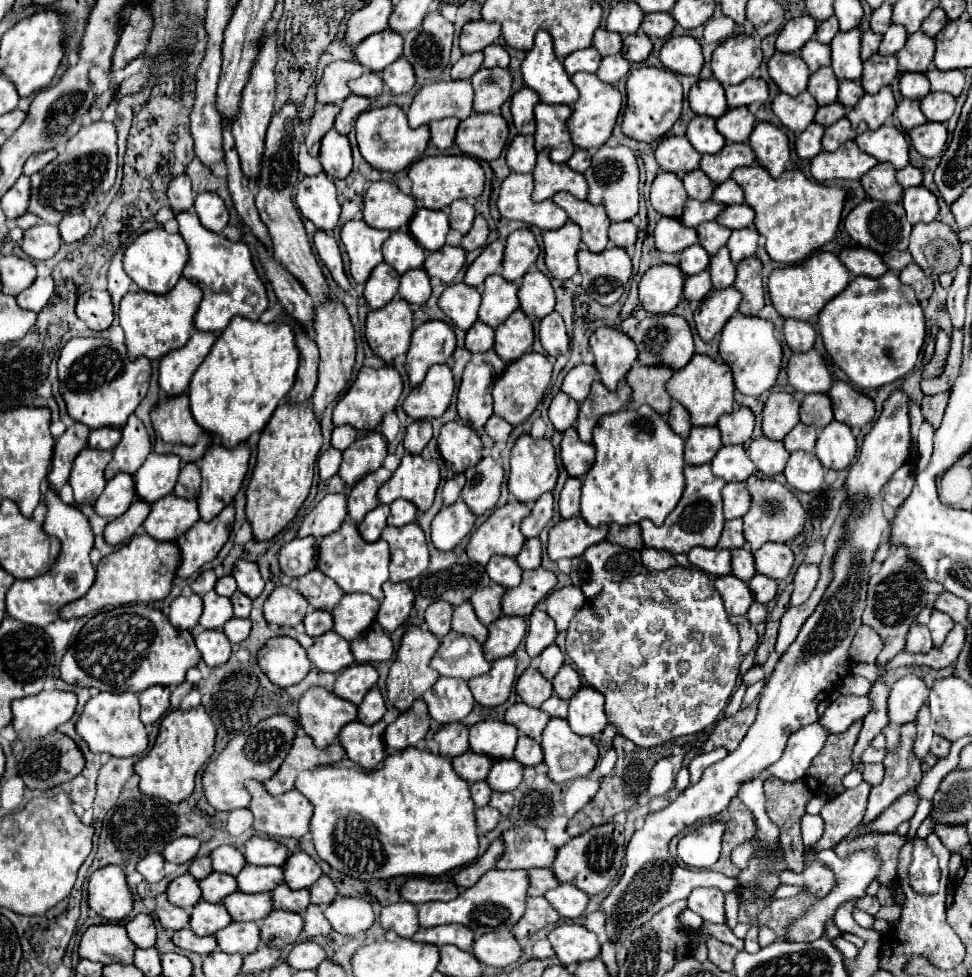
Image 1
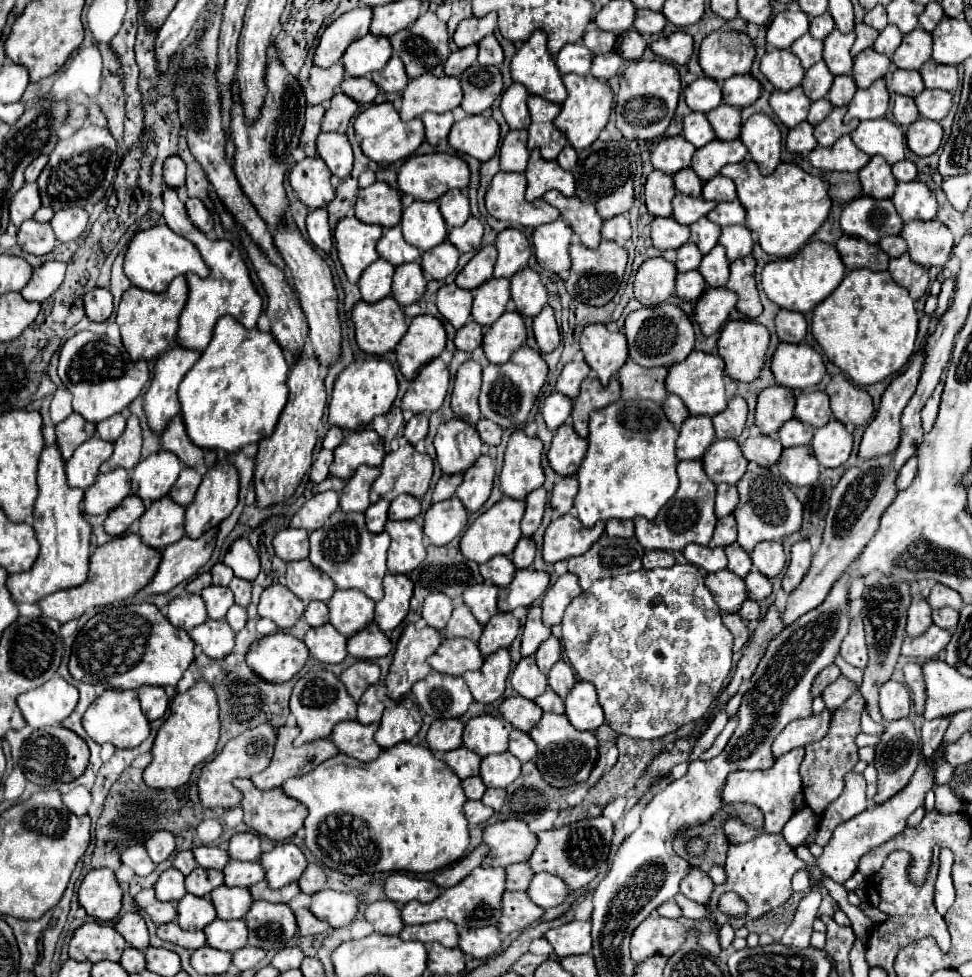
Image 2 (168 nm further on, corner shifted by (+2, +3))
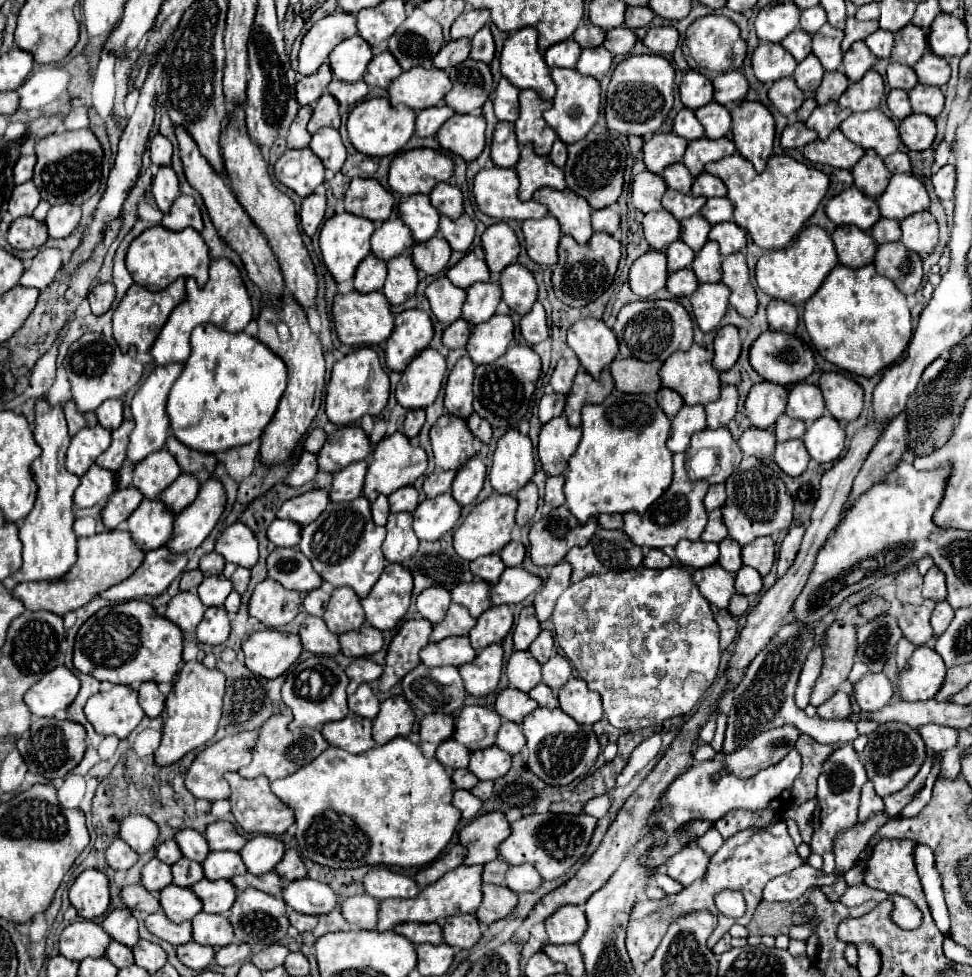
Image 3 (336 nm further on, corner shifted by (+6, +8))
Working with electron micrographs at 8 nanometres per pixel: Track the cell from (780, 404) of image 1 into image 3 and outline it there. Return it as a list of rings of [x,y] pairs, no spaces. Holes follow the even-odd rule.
[[[774,382],[754,384],[746,398],[746,404],[744,404],[746,418],[756,428],[770,428],[770,426],[774,426],[776,418],[780,414],[784,414],[786,400],[788,400],[786,386],[780,386]]]

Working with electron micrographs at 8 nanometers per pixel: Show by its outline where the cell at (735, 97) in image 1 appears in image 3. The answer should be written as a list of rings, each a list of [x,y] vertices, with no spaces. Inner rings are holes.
[[[724,72],[714,78],[714,100],[724,106],[732,106],[738,100],[744,100],[748,92],[748,82],[742,72]]]

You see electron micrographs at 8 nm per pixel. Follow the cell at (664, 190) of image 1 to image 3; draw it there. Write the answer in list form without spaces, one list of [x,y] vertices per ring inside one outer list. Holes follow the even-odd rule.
[[[640,172],[634,182],[632,182],[632,204],[640,212],[652,212],[652,210],[662,210],[660,198],[666,192],[666,184],[662,176],[654,172]]]

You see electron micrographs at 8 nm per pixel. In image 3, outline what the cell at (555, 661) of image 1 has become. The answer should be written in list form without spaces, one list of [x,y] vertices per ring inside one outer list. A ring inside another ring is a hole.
[[[542,630],[538,634],[538,638],[530,644],[530,652],[532,652],[532,656],[540,664],[544,664],[554,654],[554,638],[552,638],[552,632],[550,630]]]

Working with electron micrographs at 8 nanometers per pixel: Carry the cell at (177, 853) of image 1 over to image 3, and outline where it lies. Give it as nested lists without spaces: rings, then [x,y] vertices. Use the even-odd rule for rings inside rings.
[[[126,816],[120,822],[120,832],[118,836],[138,854],[144,854],[148,850],[152,850],[158,842],[158,826],[146,818],[146,816]]]

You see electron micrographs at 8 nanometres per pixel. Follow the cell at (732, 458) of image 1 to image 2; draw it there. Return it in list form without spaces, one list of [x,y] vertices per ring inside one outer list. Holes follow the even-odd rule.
[[[732,439],[714,441],[706,455],[702,457],[706,475],[718,485],[718,483],[738,483],[738,479],[746,473],[746,457],[740,449],[740,445]]]

